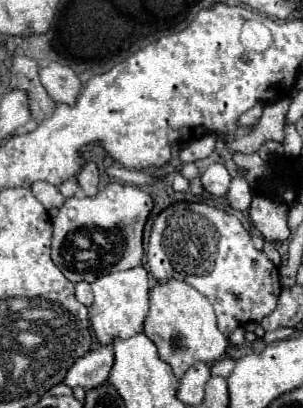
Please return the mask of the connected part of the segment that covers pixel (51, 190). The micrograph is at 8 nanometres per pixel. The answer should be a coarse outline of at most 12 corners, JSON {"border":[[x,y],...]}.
{"border":[[32,183],[30,191],[46,209],[66,201],[56,185]]}

